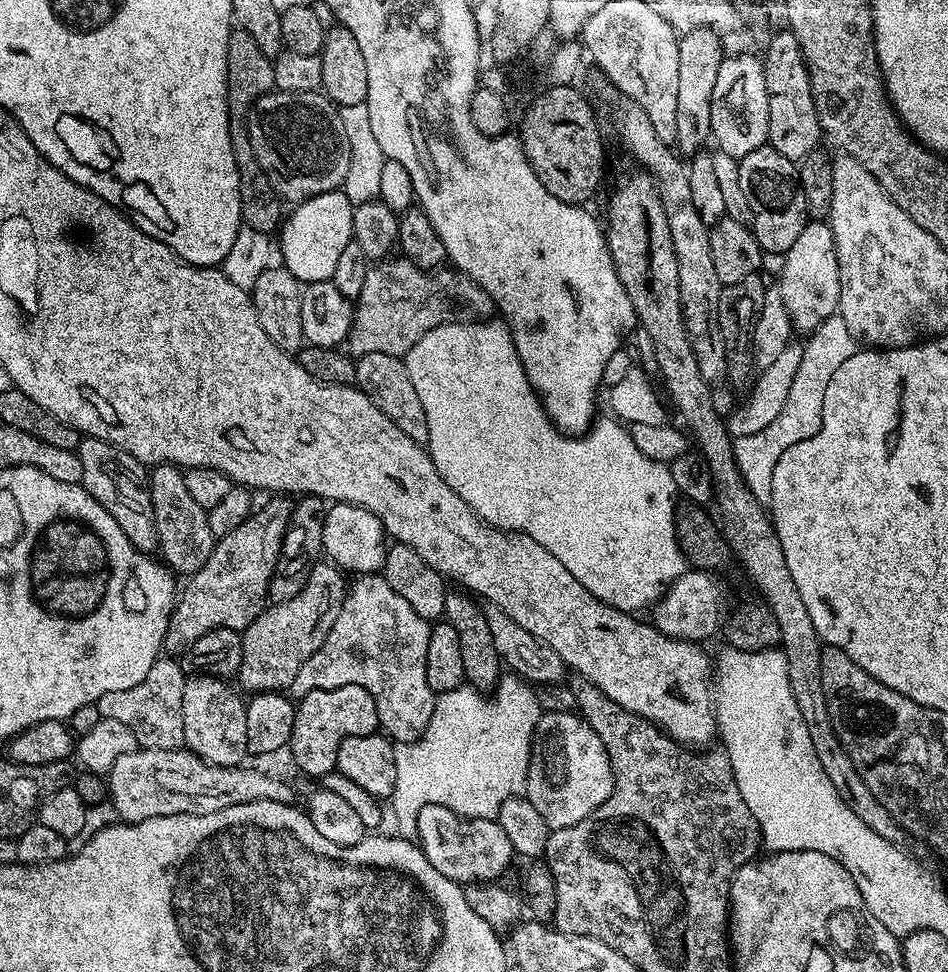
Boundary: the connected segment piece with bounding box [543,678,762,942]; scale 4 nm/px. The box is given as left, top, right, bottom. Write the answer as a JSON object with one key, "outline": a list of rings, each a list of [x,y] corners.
{"outline":[[[573,679],[570,687],[573,694],[576,695],[576,707],[579,715],[583,716],[587,724],[592,727],[594,734],[598,734],[598,738],[602,738],[602,746],[606,746],[608,751],[610,766],[612,767],[612,793],[608,795],[606,802],[602,802],[602,806],[598,806],[598,810],[594,810],[589,816],[582,818],[582,822],[578,822],[574,826],[551,829],[548,833],[543,859],[547,861],[549,870],[553,872],[554,886],[557,892],[557,908],[554,919],[556,931],[565,932],[571,936],[589,936],[598,942],[604,942],[604,886],[610,886],[610,882],[628,882],[630,880],[628,870],[638,870],[638,868],[642,870],[642,866],[644,866],[642,862],[654,862],[654,866],[656,864],[670,864],[670,866],[674,864],[672,870],[682,868],[682,882],[684,882],[684,886],[688,886],[688,890],[714,892],[714,888],[728,888],[726,887],[726,880],[732,880],[734,874],[744,863],[738,862],[738,866],[734,866],[733,870],[730,866],[730,856],[720,854],[720,864],[718,864],[718,850],[712,846],[712,842],[762,842],[762,837],[760,835],[760,823],[754,818],[754,814],[750,814],[750,806],[746,806],[746,802],[738,790],[738,782],[734,778],[734,770],[732,769],[732,758],[727,751],[708,752],[712,750],[704,750],[699,752],[689,750],[685,745],[677,744],[675,740],[671,740],[668,735],[661,732],[649,720],[643,720],[638,714],[618,706],[618,702],[606,698],[606,694],[602,694],[602,690],[598,690],[598,686],[594,686],[589,680]]]}

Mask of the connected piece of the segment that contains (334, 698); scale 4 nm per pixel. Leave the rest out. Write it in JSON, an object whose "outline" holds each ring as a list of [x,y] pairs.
{"outline":[[[338,686],[334,690],[314,690],[299,697],[294,714],[294,730],[287,751],[300,772],[308,776],[328,776],[336,772],[338,746],[351,736],[365,736],[380,728],[374,698],[362,686]]]}

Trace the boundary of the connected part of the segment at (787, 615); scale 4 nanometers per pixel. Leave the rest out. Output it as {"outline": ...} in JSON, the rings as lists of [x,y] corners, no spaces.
{"outline":[[[635,171],[624,172],[617,178],[616,189],[608,200],[606,235],[612,265],[634,306],[639,331],[644,331],[652,343],[652,356],[660,371],[659,383],[662,386],[664,383],[668,390],[670,404],[672,399],[673,406],[684,415],[689,428],[687,431],[690,436],[692,431],[699,455],[710,466],[714,500],[720,503],[724,511],[722,535],[728,542],[731,555],[740,559],[741,566],[748,571],[749,578],[764,595],[761,596],[763,603],[767,604],[774,618],[778,618],[779,647],[784,653],[790,674],[790,694],[794,694],[794,702],[798,702],[798,710],[810,733],[810,743],[814,745],[814,754],[818,754],[818,762],[822,770],[826,770],[826,778],[830,778],[834,790],[838,790],[838,798],[842,798],[842,802],[846,802],[846,806],[850,806],[850,810],[854,810],[854,814],[858,814],[858,818],[862,818],[862,822],[866,822],[866,826],[878,834],[878,838],[903,845],[906,834],[902,826],[898,826],[886,806],[882,806],[882,802],[870,794],[870,786],[862,782],[862,774],[858,774],[854,762],[850,762],[850,754],[846,754],[834,730],[834,722],[830,722],[830,710],[826,710],[826,694],[822,690],[820,635],[814,630],[814,622],[810,622],[810,614],[806,610],[806,602],[802,602],[802,594],[798,594],[798,586],[794,586],[794,578],[790,574],[790,566],[786,566],[786,554],[782,554],[782,542],[778,542],[771,515],[765,505],[756,500],[754,494],[750,494],[738,470],[732,449],[733,437],[728,436],[728,424],[713,409],[713,385],[702,378],[702,370],[698,370],[698,358],[688,336],[684,307],[680,301],[678,258],[674,254],[674,242],[670,238],[670,226],[660,201],[660,192],[656,189],[656,181],[649,172]]]}

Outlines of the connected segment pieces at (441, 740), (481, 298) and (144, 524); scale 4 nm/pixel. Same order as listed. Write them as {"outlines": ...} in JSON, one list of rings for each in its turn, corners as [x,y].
{"outlines":[[[[515,674],[501,675],[490,694],[471,686],[461,686],[436,697],[434,714],[423,736],[414,744],[396,744],[398,778],[390,797],[392,816],[396,819],[395,831],[401,837],[416,835],[416,819],[427,804],[446,806],[462,818],[469,820],[496,820],[502,802],[521,795],[528,787],[528,763],[532,753],[532,735],[540,721],[542,709],[537,693],[527,680]]],[[[385,258],[373,263],[366,274],[366,283],[362,286],[362,294],[354,302],[352,329],[346,341],[346,348],[353,357],[366,354],[390,354],[405,357],[414,346],[430,330],[443,324],[466,324],[489,319],[496,312],[496,303],[486,290],[482,290],[464,272],[455,270],[428,271],[414,262],[403,258]]],[[[96,436],[81,439],[78,455],[82,464],[80,484],[83,488],[104,507],[114,522],[118,522],[118,526],[122,526],[122,534],[130,538],[137,552],[155,553],[160,539],[156,533],[152,494],[145,465],[126,450]]]]}

